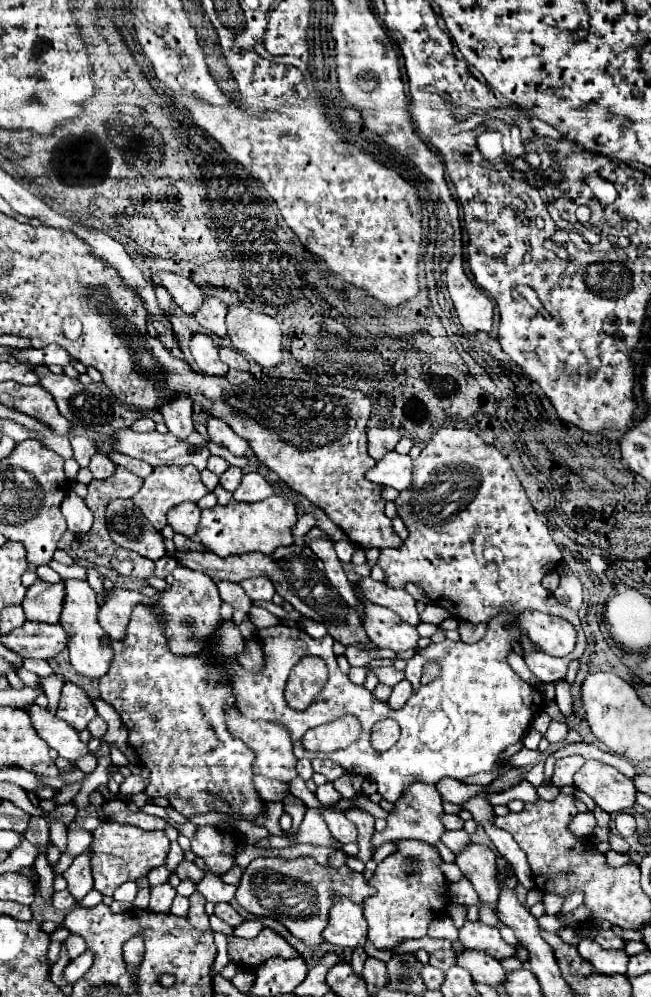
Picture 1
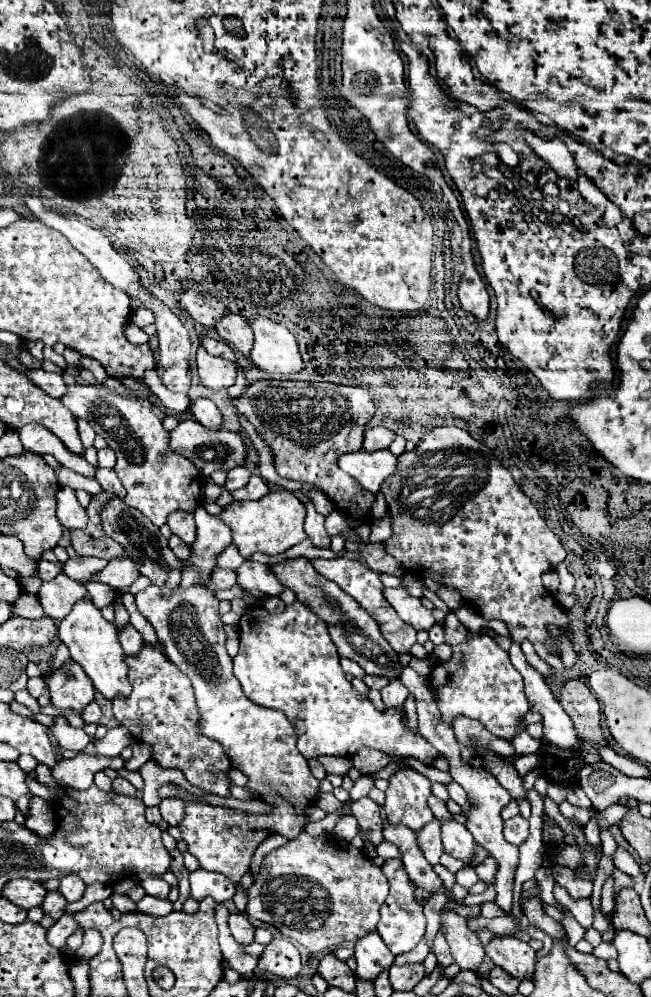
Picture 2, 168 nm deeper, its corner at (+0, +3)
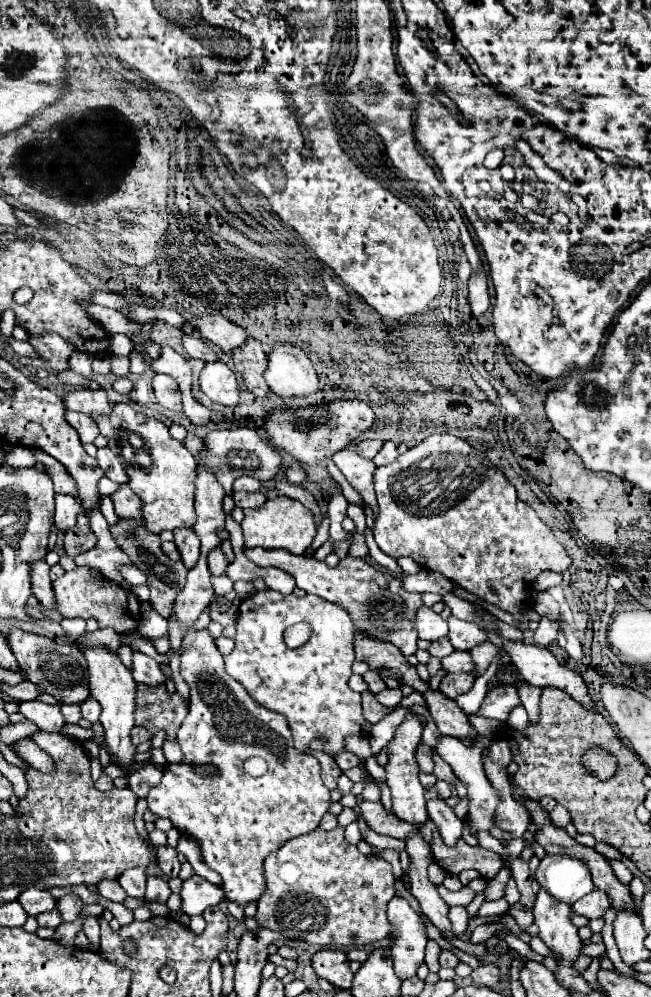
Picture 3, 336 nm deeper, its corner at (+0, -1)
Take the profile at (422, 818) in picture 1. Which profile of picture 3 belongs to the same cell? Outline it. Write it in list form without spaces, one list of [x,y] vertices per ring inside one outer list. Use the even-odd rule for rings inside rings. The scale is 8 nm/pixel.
[[[408,712],[406,718],[402,720],[402,724],[396,728],[394,738],[386,746],[388,764],[384,766],[384,770],[386,770],[388,786],[392,790],[392,802],[394,802],[392,812],[410,824],[422,824],[428,820],[426,790],[422,788],[422,784],[418,780],[420,770],[418,770],[418,762],[416,762],[416,748],[422,744],[422,728],[424,728],[424,722],[414,712]]]

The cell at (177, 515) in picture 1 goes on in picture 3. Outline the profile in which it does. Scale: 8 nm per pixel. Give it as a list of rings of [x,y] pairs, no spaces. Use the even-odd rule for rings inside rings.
[[[178,528],[178,530],[174,530],[174,542],[178,546],[184,566],[188,570],[192,566],[196,566],[196,562],[200,558],[200,540],[196,538],[196,534],[190,528]]]

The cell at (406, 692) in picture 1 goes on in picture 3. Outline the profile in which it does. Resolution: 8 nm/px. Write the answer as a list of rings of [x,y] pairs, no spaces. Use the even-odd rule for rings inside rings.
[[[386,688],[384,692],[376,694],[376,700],[378,700],[382,706],[398,706],[400,700],[402,700],[402,692],[400,692],[398,688],[396,688],[396,690]]]

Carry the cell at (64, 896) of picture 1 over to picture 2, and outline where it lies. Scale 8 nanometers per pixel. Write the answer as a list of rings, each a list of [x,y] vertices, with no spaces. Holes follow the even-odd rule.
[[[52,890],[46,894],[44,902],[42,902],[42,908],[44,908],[44,914],[52,916],[54,920],[58,920],[62,914],[64,914],[64,908],[66,908],[66,900],[64,896],[58,892],[58,890]]]

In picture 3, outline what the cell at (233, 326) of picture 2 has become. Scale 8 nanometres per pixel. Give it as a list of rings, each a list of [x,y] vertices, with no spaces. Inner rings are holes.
[[[248,338],[244,348],[236,350],[232,354],[232,360],[234,360],[236,372],[244,378],[246,388],[254,396],[264,398],[270,392],[270,388],[264,382],[264,366],[268,364],[268,356],[266,356],[262,344],[258,340],[254,340],[254,338]]]

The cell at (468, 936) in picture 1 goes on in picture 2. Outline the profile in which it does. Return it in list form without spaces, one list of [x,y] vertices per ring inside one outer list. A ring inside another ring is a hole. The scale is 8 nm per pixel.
[[[494,936],[484,946],[486,956],[492,958],[492,962],[500,968],[504,968],[508,974],[516,976],[518,980],[530,978],[534,974],[534,958],[536,952],[528,946],[528,942],[508,936]]]

